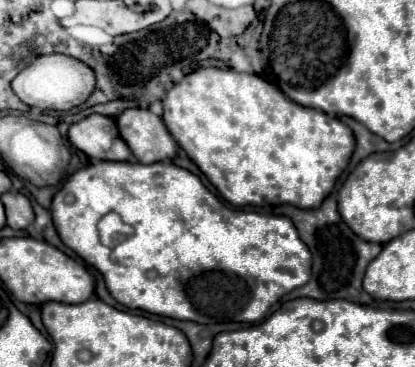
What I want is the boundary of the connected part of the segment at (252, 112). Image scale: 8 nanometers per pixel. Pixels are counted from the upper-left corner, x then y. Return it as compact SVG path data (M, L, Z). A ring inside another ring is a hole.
M202 68L186 74L166 92L162 118L174 140L232 206L292 204L296 208L318 208L346 170L356 146L352 130L341 119L300 106L264 78L240 74L232 68Z

